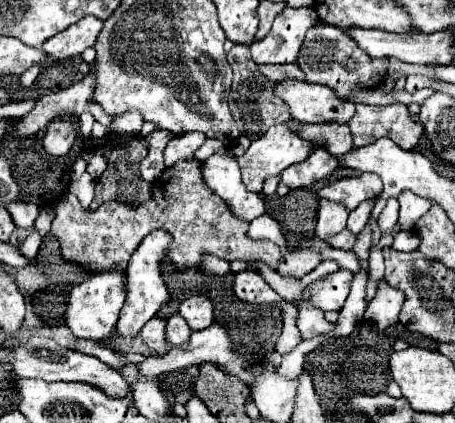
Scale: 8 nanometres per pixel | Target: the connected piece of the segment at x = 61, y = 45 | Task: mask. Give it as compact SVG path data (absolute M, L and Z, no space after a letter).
M86 16L80 22L68 26L60 34L48 38L42 44L42 50L54 60L66 60L82 54L88 46L94 46L98 32L102 30L102 20L96 16Z

